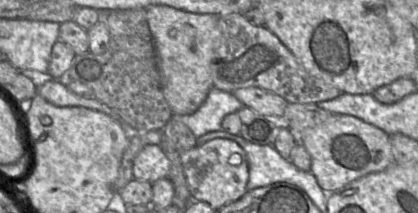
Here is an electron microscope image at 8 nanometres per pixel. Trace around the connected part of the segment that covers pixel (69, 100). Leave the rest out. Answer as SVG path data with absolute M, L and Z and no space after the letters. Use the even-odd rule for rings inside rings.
M50 79L46 81L38 87L37 94L55 106L82 106L103 112L115 120L120 121L118 113L108 105L96 98L84 98L70 91L65 85L65 79Z

